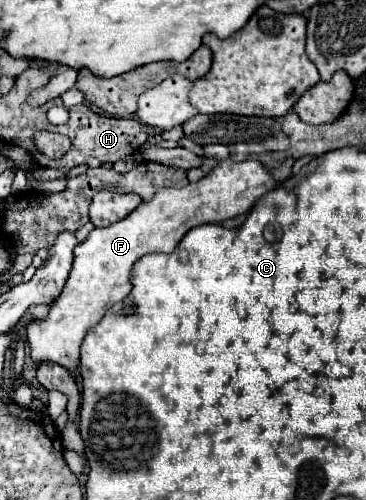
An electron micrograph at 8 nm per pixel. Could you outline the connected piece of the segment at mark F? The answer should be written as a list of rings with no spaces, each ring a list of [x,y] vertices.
[[[221,160],[201,180],[183,188],[159,188],[149,202],[131,212],[115,226],[95,228],[89,238],[75,248],[75,260],[61,296],[53,302],[45,320],[27,326],[27,340],[35,364],[45,360],[73,372],[79,364],[79,346],[85,334],[101,322],[105,312],[131,292],[133,264],[151,252],[173,252],[187,230],[201,224],[219,224],[227,218],[247,214],[255,202],[275,188],[275,178],[259,160]]]

